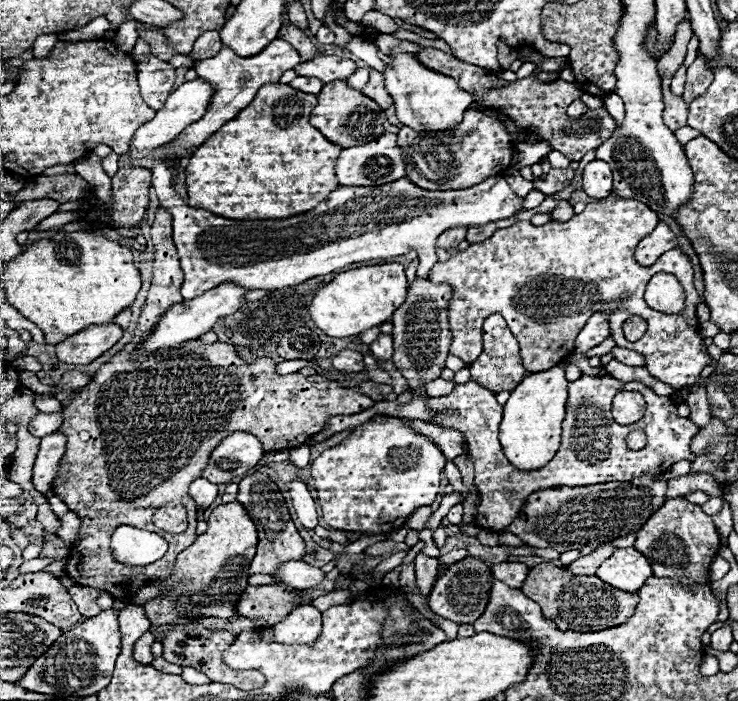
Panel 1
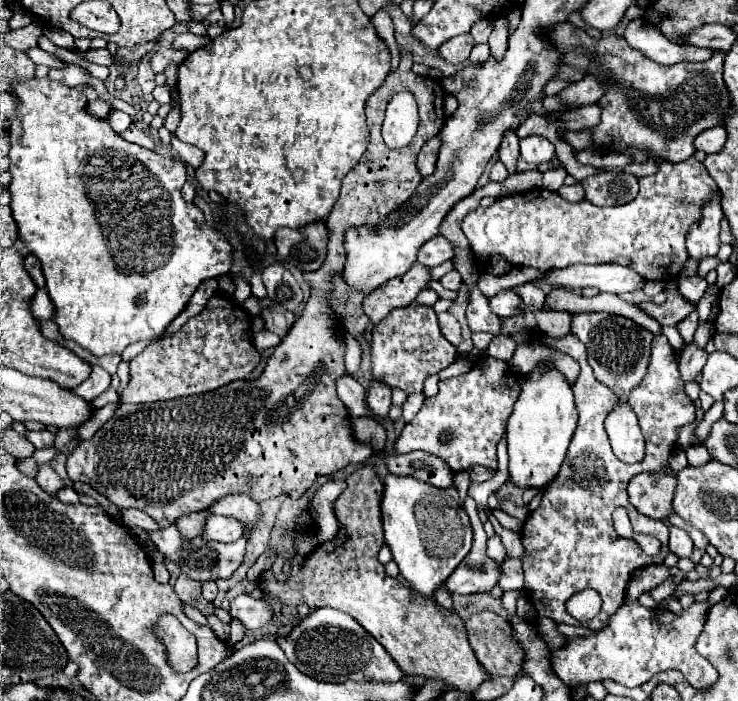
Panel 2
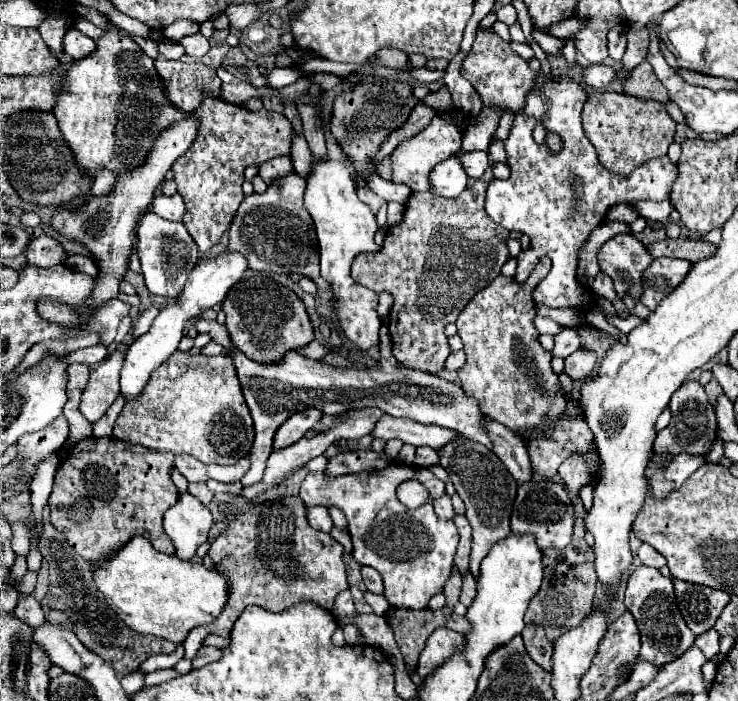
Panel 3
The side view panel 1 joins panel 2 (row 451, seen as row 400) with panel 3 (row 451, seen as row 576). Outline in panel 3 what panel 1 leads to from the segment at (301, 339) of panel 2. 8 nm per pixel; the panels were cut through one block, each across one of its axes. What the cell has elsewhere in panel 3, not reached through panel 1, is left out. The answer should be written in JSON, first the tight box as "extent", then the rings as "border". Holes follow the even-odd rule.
{"extent":[48,438,178,564],"border":[[[88,438],[78,442],[68,458],[58,466],[54,476],[54,490],[48,500],[50,522],[60,530],[68,544],[90,564],[98,564],[114,556],[114,552],[124,546],[130,538],[142,536],[164,554],[174,554],[174,544],[162,528],[164,512],[178,502],[178,490],[172,484],[170,468],[174,466],[174,454],[162,450],[150,450],[144,446],[132,446],[130,442],[116,438]]]}

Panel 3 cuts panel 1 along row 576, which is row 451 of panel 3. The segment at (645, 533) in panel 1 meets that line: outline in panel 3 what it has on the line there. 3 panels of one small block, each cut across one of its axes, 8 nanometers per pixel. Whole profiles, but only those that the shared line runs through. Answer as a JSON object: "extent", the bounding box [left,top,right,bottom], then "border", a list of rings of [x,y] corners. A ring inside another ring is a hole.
{"extent":[654,382,716,454],"border":[[[684,382],[678,392],[674,392],[670,400],[670,412],[672,420],[666,430],[658,432],[658,438],[654,442],[654,448],[658,454],[668,454],[668,452],[686,452],[686,454],[706,454],[710,446],[716,440],[716,412],[714,406],[708,402],[704,388],[700,382]]]}

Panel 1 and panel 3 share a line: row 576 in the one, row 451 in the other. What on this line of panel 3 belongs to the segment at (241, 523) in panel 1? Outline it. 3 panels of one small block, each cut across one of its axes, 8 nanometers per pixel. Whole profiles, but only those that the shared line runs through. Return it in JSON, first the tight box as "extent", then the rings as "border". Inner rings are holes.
{"extent":[114,350,254,464],"border":[[[176,350],[168,362],[152,372],[148,386],[142,396],[134,402],[126,402],[122,414],[114,426],[114,438],[130,440],[130,444],[140,444],[154,450],[166,450],[174,454],[190,454],[204,464],[236,464],[252,448],[254,426],[250,410],[246,408],[240,380],[234,374],[234,362],[226,354],[204,356]]]}

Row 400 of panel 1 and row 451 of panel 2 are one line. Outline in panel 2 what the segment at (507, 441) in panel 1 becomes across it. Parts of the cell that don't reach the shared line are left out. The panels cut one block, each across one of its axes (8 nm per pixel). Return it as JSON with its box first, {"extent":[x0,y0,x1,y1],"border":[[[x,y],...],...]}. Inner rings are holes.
{"extent":[506,368,578,488],"border":[[[536,368],[524,382],[506,426],[508,480],[520,488],[544,488],[550,484],[564,462],[576,422],[578,412],[574,408],[574,396],[566,378],[556,368],[548,372],[540,372]]]}

